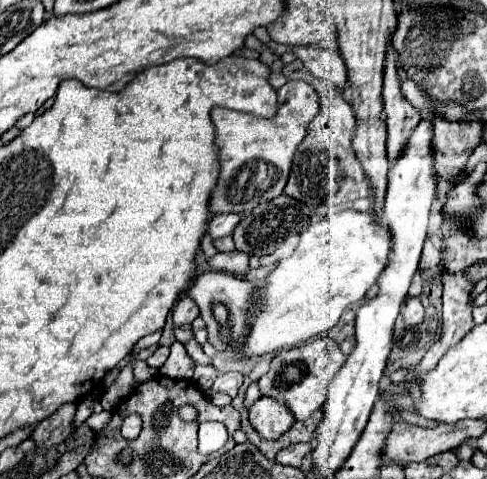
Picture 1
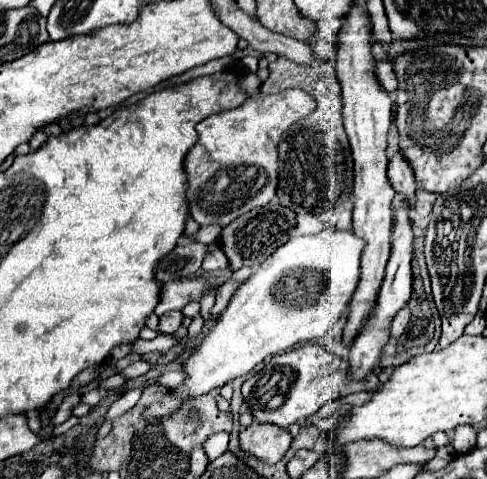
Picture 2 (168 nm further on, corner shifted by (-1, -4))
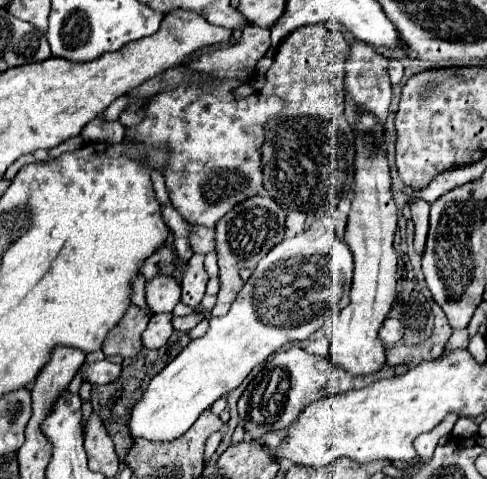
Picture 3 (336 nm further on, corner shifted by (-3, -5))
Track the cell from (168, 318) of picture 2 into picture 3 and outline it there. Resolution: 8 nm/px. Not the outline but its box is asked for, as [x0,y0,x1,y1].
[142,314,172,348]

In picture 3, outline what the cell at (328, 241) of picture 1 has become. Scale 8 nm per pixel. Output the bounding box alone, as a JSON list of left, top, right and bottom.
[130,222,354,440]

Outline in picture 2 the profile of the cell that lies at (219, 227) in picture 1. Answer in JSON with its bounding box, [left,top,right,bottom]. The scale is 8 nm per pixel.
[194,225,222,245]

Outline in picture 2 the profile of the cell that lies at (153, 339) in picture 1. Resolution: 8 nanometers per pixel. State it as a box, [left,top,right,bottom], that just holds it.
[154,279,212,315]

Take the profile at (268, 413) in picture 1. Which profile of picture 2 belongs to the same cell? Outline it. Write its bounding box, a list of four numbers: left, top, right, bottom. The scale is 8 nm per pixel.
[240,423,292,463]

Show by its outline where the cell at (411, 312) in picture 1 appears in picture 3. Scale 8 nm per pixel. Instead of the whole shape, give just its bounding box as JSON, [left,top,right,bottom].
[380,318,404,348]

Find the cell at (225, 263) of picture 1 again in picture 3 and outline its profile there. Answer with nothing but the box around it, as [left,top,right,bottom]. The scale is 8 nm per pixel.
[192,226,216,254]

